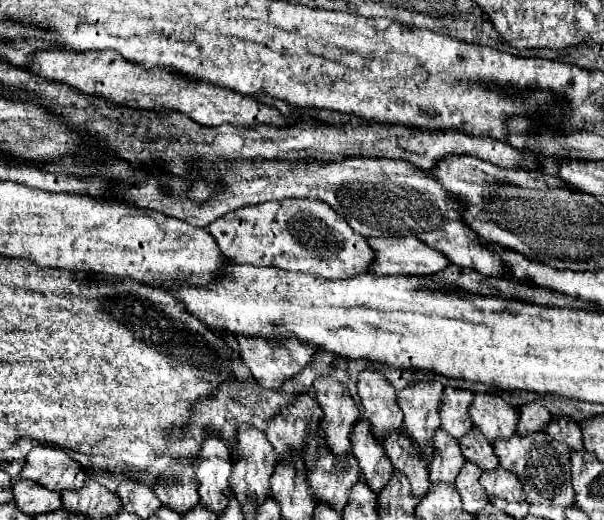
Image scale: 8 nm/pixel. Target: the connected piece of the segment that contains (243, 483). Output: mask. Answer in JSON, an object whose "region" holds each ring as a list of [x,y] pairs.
{"region":[[[247,424],[237,426],[235,440],[237,440],[237,452],[233,454],[235,468],[233,468],[233,474],[231,474],[231,480],[229,480],[231,488],[235,492],[235,498],[241,504],[247,504],[247,502],[261,504],[261,500],[265,500],[265,496],[269,492],[269,478],[275,470],[277,454],[273,452],[273,446],[265,438],[265,434],[257,428],[253,428],[253,426],[247,426]]]}

